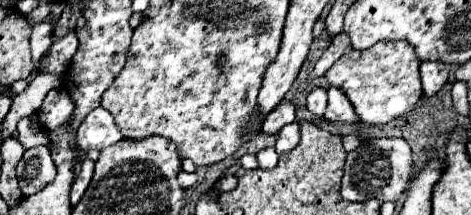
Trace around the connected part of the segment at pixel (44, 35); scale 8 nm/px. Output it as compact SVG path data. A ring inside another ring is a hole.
M42 22L32 27L32 33L30 38L30 47L32 51L32 58L34 64L34 70L32 74L28 76L26 80L32 81L40 73L39 64L42 54L52 46L54 27L51 23Z

